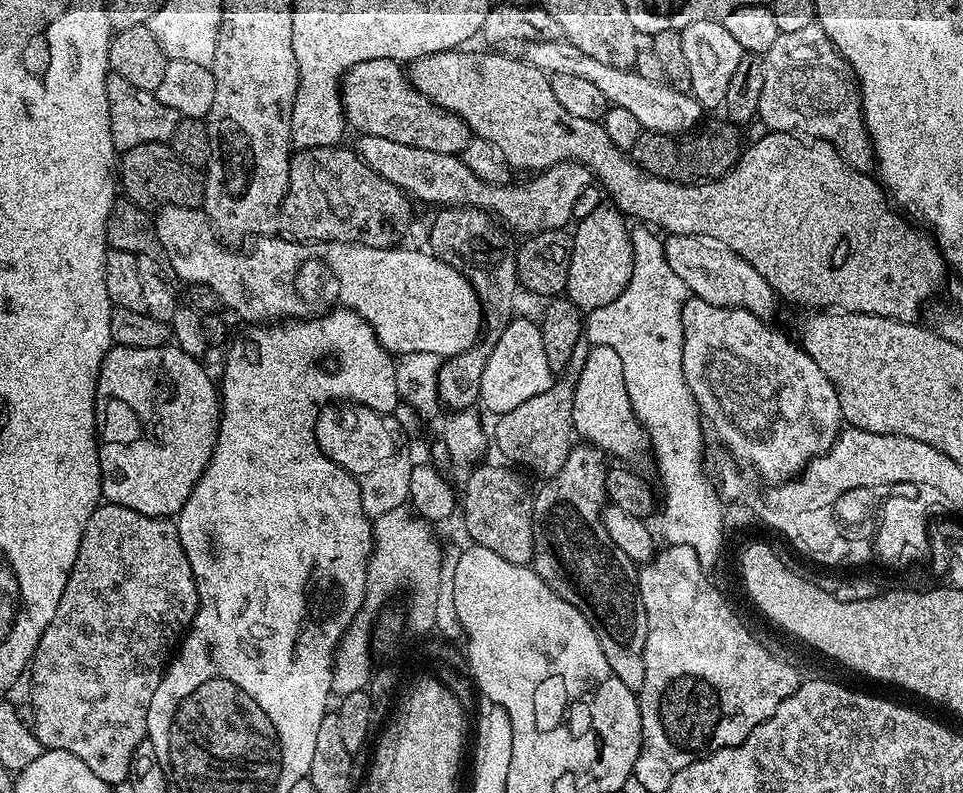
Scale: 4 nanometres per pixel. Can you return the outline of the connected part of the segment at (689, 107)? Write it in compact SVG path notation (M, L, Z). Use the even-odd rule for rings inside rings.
M561 38L530 42L523 45L522 58L530 66L538 66L538 70L548 73L549 77L558 74L575 74L578 78L587 78L590 82L594 82L594 86L598 86L598 90L606 94L609 105L630 110L643 131L688 134L701 123L702 109L695 96L688 92L680 92L671 84L661 80L650 82L650 78L642 78L642 74L634 70L606 66L606 62L598 62L598 58L590 58L590 54L578 50L578 46L574 46L569 40Z

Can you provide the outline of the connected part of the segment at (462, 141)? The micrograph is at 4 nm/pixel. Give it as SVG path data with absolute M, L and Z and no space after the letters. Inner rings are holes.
M374 58L370 62L358 62L358 66L354 66L344 75L344 79L340 85L340 97L344 103L344 119L349 129L357 128L355 131L361 136L377 136L378 138L390 138L390 142L402 142L406 146L418 146L418 150L434 150L438 154L450 154L451 156L460 156L468 149L470 133L466 122L462 122L462 118L458 118L453 112L448 112L442 106L438 106L434 102L430 102L430 98L426 98L411 82L408 80L407 71L402 67L401 61L391 60L390 58Z

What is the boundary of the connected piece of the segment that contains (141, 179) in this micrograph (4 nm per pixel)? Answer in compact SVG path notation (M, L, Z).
M164 142L123 149L118 160L118 184L127 199L145 210L151 209L151 204L200 208L204 203L203 175L192 165L179 160Z

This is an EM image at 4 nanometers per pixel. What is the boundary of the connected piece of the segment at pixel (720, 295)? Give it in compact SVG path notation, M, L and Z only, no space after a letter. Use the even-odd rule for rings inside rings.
M694 234L669 235L664 240L666 262L682 282L686 282L689 293L695 299L705 300L719 308L745 308L761 318L772 318L776 312L776 291L734 250L717 244L714 238Z

